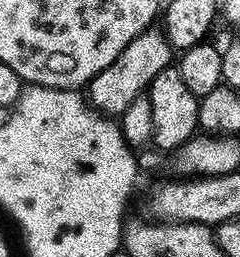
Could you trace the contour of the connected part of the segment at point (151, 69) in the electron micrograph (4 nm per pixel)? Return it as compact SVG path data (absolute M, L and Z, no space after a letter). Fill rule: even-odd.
M148 29L133 37L133 41L129 41L129 45L121 49L113 65L101 69L101 73L97 73L91 79L89 102L96 111L108 117L122 116L133 100L150 88L153 77L157 77L157 73L161 73L166 67L172 66L173 48L168 43L166 34L162 30L155 30Z

